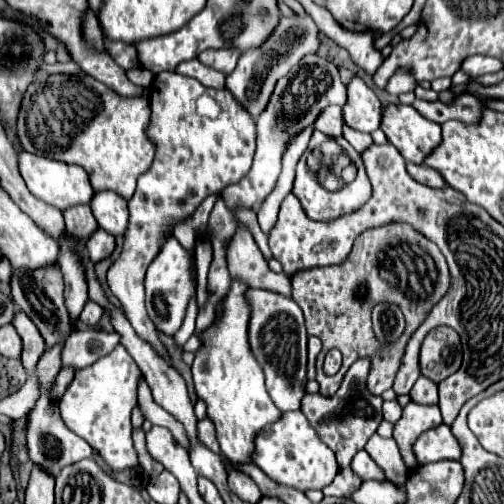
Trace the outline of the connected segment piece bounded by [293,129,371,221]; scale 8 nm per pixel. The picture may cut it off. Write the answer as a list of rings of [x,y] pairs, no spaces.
[[[313,129],[311,141],[309,141],[309,149],[307,149],[307,153],[299,159],[299,165],[297,165],[297,177],[295,177],[295,185],[293,185],[293,195],[301,201],[301,205],[303,205],[303,209],[305,209],[305,215],[311,217],[313,221],[331,221],[331,219],[337,219],[337,217],[341,217],[341,215],[345,215],[345,213],[351,213],[351,211],[359,209],[359,207],[365,205],[367,199],[371,197],[371,183],[369,183],[369,179],[367,179],[367,175],[365,175],[365,167],[363,167],[361,155],[359,155],[359,153],[357,153],[343,137],[339,137],[339,145],[341,145],[343,151],[349,155],[349,159],[355,163],[355,167],[357,167],[357,179],[355,179],[353,183],[345,185],[343,189],[335,191],[335,193],[329,193],[329,191],[325,191],[325,189],[319,185],[317,177],[307,169],[305,157],[309,155],[309,151],[313,151],[315,147],[319,147],[323,141],[327,141],[327,137],[325,137],[321,131],[315,131],[315,129]]]

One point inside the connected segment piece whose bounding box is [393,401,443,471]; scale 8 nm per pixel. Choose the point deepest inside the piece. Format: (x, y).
(416, 418)

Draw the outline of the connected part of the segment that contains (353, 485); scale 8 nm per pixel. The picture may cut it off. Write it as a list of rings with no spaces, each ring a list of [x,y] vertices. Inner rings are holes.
[[[345,467],[337,473],[333,483],[323,489],[323,493],[335,495],[335,497],[351,497],[353,491],[359,489],[359,485],[361,485],[361,479],[355,475],[355,471],[351,467]]]

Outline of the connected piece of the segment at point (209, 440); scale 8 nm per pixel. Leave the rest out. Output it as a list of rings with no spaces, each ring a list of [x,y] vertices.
[[[209,419],[199,421],[197,435],[199,435],[199,441],[201,441],[205,447],[209,447],[213,453],[219,455],[219,443],[217,443],[217,439],[215,439],[215,427],[213,427],[213,423],[211,423]]]

